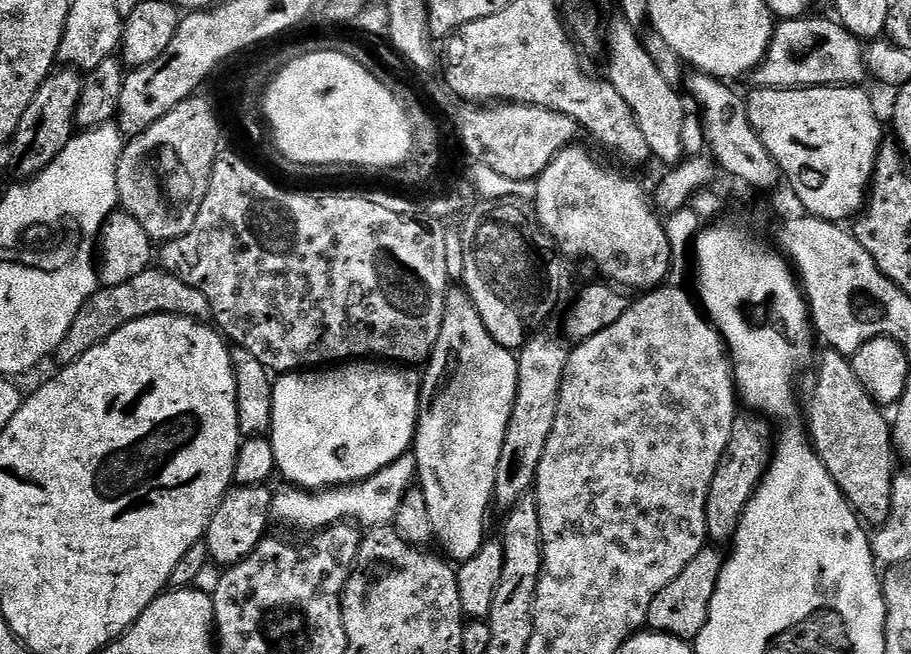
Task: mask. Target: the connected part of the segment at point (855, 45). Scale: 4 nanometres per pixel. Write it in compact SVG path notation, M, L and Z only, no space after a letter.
M811 16L779 21L763 63L750 74L759 88L857 87L868 78L863 45L839 21Z

